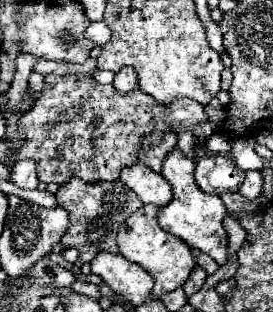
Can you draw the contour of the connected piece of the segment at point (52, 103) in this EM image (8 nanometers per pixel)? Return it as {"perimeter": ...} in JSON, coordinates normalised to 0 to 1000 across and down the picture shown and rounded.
{"perimeter":[[[168,240],[161,266],[147,317],[66,388],[88,458],[59,484],[59,516],[125,510],[139,522],[132,548],[154,587],[227,593],[256,567],[293,567],[315,587],[432,580],[454,535],[513,522],[505,490],[527,439],[630,420],[630,401],[711,420],[762,388],[747,343],[703,317],[586,337],[505,285],[440,298],[410,272],[366,272],[330,240]]]}

